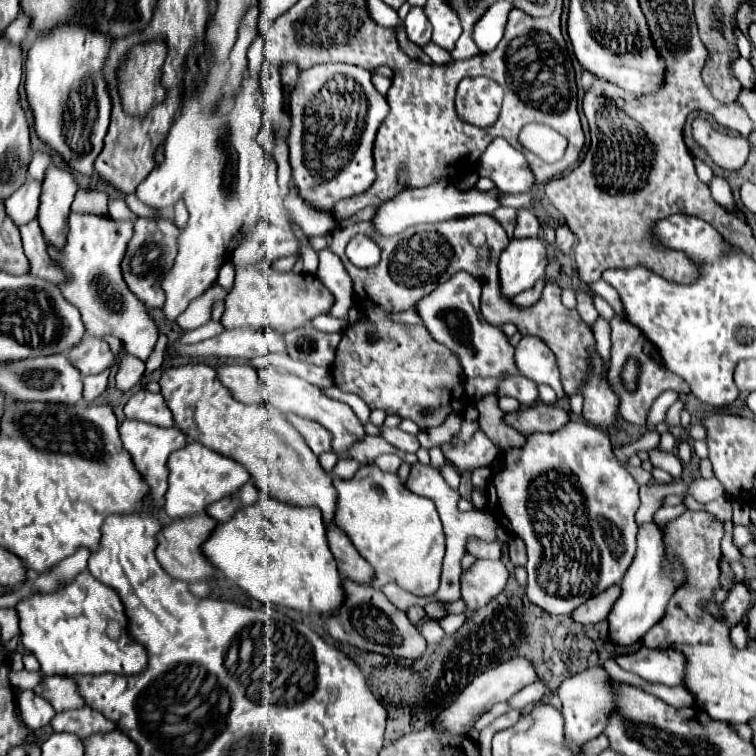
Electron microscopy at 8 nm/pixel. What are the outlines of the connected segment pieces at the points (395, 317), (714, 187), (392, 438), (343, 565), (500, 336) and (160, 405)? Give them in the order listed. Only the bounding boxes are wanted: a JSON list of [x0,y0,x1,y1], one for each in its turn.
[[389,309,418,325],[708,177,738,211],[382,427,420,453],[326,523,372,585],[414,271,518,377],[124,389,174,427]]

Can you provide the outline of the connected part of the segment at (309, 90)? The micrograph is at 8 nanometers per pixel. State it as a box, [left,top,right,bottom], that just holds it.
[288,65,390,215]

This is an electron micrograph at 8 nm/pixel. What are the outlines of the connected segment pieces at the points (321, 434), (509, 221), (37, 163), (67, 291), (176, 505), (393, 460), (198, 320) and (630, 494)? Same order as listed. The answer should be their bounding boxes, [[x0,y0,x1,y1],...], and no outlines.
[[286,413,332,453],[492,207,518,237],[28,151,50,181],[47,213,158,361],[164,441,248,519],[374,455,400,473],[176,285,226,331],[486,420,640,615]]

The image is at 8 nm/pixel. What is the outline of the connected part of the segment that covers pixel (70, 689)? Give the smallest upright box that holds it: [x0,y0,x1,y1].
[34,675,84,711]

